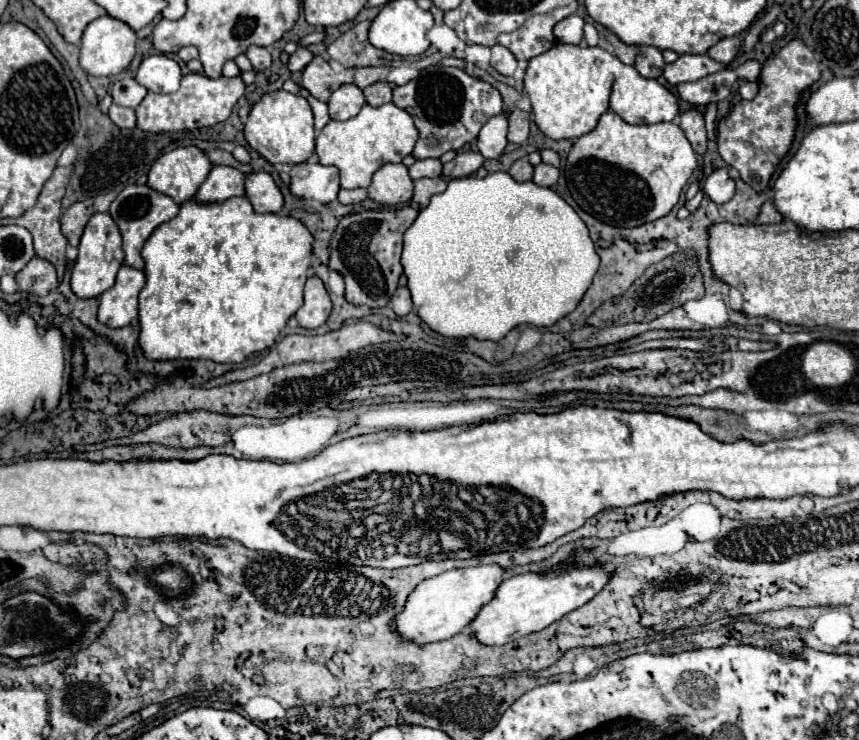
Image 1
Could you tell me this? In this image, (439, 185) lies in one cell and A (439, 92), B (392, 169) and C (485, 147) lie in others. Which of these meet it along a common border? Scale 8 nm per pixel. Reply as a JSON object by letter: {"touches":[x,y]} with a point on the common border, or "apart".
{"A":"apart","B":{"touches":[412,192]},"C":"apart"}

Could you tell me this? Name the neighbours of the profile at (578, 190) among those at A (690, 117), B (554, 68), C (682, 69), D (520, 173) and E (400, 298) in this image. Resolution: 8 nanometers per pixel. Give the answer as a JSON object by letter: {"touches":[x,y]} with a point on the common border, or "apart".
{"A":{"touches":[686,137]},"B":{"touches":[623,120]},"C":"apart","D":"apart","E":"apart"}

